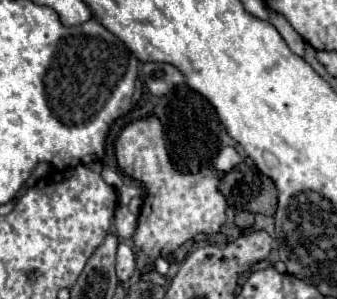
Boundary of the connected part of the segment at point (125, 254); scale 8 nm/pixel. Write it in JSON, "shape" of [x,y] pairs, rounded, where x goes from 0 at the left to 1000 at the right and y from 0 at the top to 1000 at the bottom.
{"shape":[[[359,809],[353,829],[347,829],[347,930],[359,943],[377,943],[395,910],[401,910],[401,849],[395,849],[395,829],[383,816]]]}

